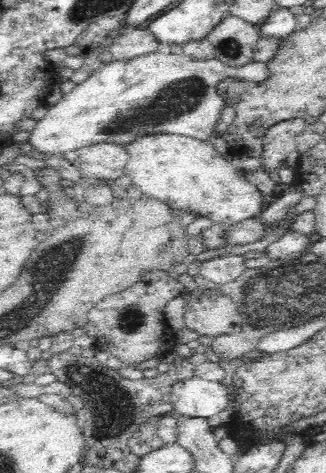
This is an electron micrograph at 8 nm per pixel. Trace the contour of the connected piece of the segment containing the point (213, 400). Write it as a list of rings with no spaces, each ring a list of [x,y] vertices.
[[[192,377],[177,382],[172,402],[178,413],[210,418],[228,408],[228,387],[218,381]]]

